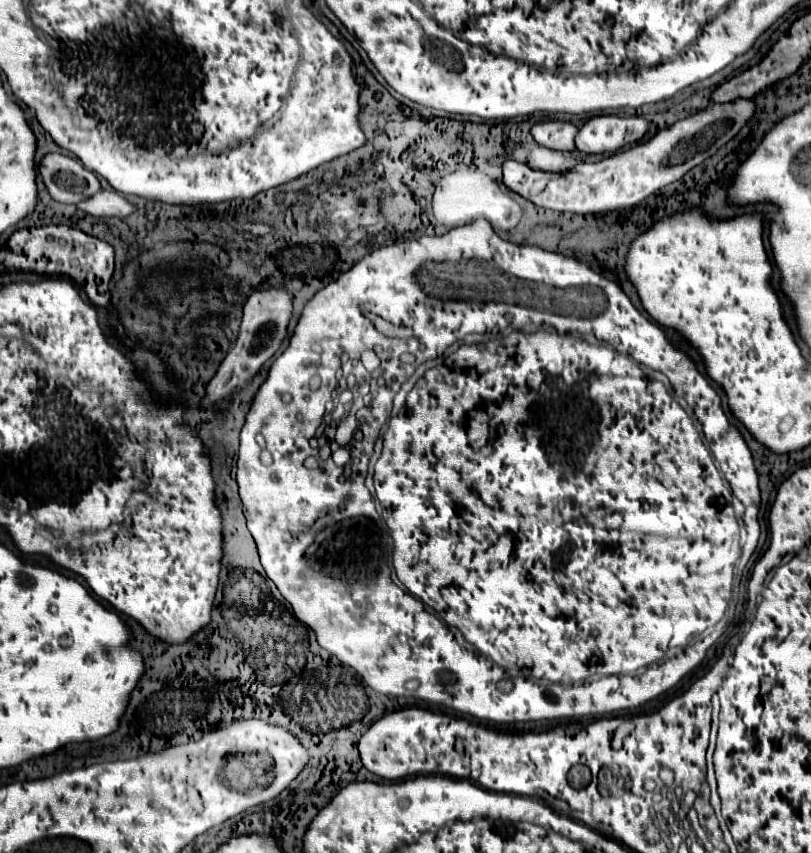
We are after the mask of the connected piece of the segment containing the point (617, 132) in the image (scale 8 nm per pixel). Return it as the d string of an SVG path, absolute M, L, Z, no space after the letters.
M595 116L581 126L581 132L577 134L577 148L587 154L615 154L637 144L649 128L651 122L637 116Z

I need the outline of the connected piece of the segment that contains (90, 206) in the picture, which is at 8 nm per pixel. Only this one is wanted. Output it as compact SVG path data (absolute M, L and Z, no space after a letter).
M103 190L99 194L95 194L93 198L85 200L83 204L77 204L77 208L85 210L91 216L109 216L109 218L127 218L131 214L137 212L137 206L129 200L125 200L125 196L121 196L115 190Z

